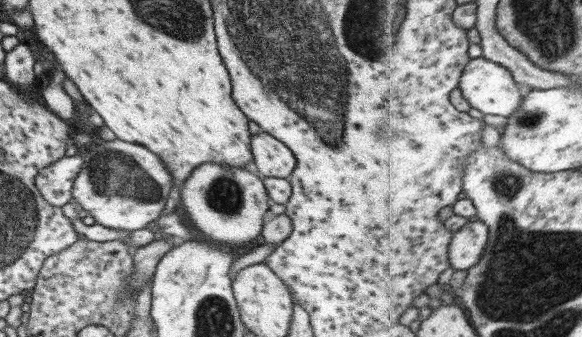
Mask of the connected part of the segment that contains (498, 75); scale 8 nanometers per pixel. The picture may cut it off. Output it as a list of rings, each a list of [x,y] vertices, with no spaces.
[[[484,56],[470,60],[468,66],[465,67],[459,87],[473,108],[481,110],[484,114],[496,114],[506,118],[520,109],[526,90],[516,82],[513,73],[508,68]]]

